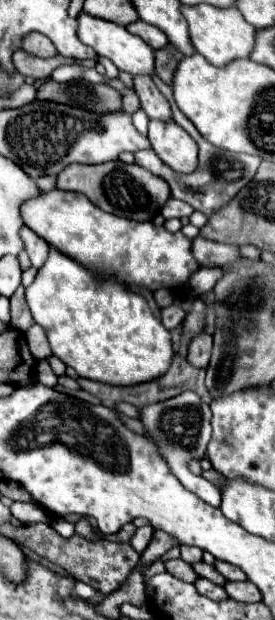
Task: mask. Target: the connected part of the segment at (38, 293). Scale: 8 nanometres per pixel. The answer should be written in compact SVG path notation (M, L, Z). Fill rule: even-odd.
M49 250L49 258L45 262L45 266L37 272L33 284L27 288L27 304L31 308L31 314L35 318L35 322L45 330L47 334L47 340L49 340L49 346L53 350L53 354L65 362L65 366L71 366L75 368L75 372L87 380L99 380L103 384L115 384L115 386L127 386L127 384L143 384L143 380L153 380L153 376L163 376L163 372L167 372L167 368L171 366L171 360L175 356L173 352L173 346L171 346L171 334L169 330L161 324L161 314L159 314L159 308L153 300L153 294L149 290L143 290L143 288L137 288L137 286L123 286L123 284L103 284L97 280L97 276L93 272L87 272L85 268L79 268L79 264L71 258L67 258L65 254L59 254L57 250Z

